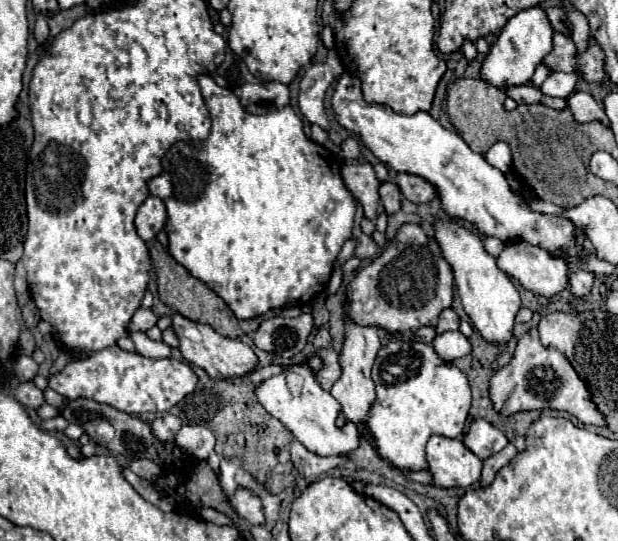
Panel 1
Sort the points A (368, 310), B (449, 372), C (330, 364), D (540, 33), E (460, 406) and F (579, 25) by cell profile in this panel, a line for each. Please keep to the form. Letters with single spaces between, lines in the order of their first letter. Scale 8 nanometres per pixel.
A
B E
C
D
F

